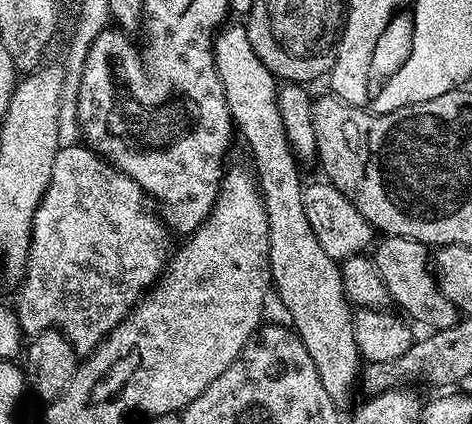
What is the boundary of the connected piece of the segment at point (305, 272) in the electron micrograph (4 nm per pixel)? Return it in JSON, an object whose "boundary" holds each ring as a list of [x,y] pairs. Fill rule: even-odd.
{"boundary":[[[230,22],[219,28],[214,37],[213,49],[214,66],[224,89],[224,98],[228,102],[230,119],[236,125],[237,135],[246,139],[246,144],[254,155],[252,168],[256,173],[258,191],[262,193],[262,201],[268,214],[268,258],[273,291],[278,293],[280,302],[284,302],[284,306],[288,306],[292,313],[292,327],[302,339],[304,350],[312,354],[312,362],[316,362],[316,370],[320,374],[324,390],[328,390],[328,398],[332,398],[335,405],[342,406],[349,398],[350,391],[356,388],[356,381],[360,376],[360,357],[356,338],[352,334],[354,312],[345,296],[339,261],[324,252],[308,224],[301,205],[304,180],[298,173],[299,161],[290,151],[290,144],[286,141],[284,122],[280,122],[277,102],[279,81],[270,73],[268,66],[264,66],[264,62],[256,58],[256,50],[252,50],[252,42],[248,42],[245,23]]]}

